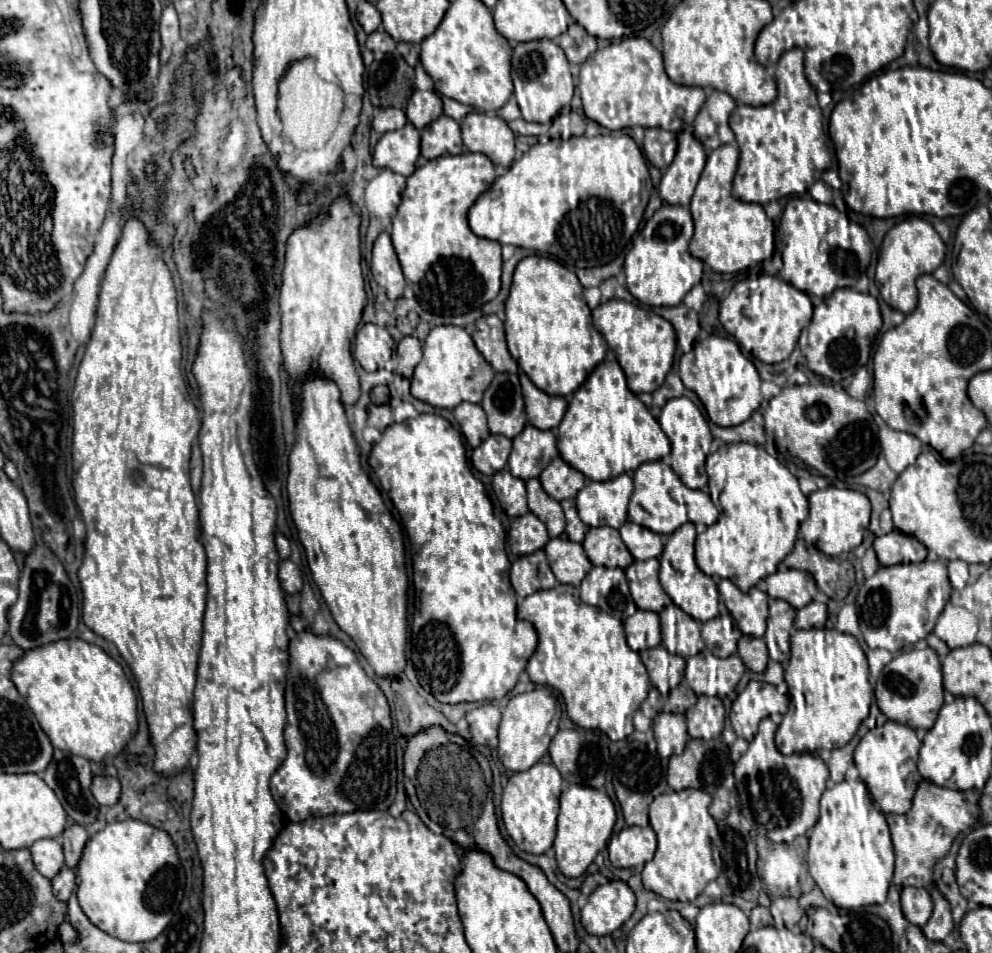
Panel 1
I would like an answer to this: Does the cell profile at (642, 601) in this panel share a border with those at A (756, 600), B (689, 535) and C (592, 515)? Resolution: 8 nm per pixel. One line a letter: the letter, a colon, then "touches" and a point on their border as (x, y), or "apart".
A: apart
B: touches (660, 582)
C: apart

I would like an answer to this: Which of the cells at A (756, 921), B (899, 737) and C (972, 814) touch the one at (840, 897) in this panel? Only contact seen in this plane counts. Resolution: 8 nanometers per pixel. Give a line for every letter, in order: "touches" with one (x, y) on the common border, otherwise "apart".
A: apart
B: touches (871, 797)
C: touches (889, 828)

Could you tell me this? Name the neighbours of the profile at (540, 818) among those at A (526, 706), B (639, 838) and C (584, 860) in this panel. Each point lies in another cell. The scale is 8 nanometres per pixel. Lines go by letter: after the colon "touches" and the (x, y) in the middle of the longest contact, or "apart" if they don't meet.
A: touches (528, 768)
B: apart
C: touches (557, 817)

